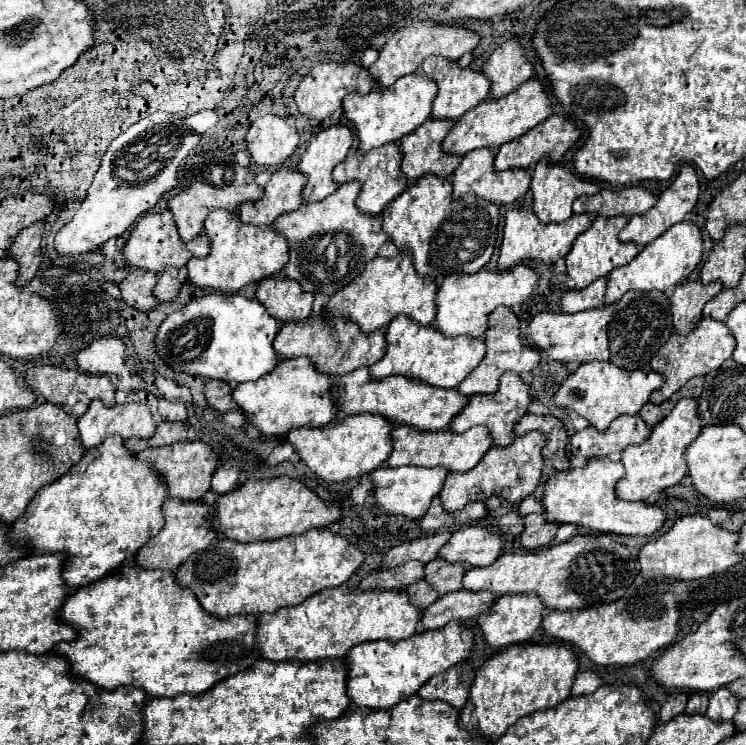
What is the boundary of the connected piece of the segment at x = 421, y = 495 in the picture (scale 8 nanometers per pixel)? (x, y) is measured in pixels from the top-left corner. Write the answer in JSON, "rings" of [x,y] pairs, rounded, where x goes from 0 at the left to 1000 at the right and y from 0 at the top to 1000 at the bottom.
{"rings":[[[507,627],[504,632],[496,635],[499,646],[499,667],[504,670],[504,678],[525,691],[544,691],[550,697],[560,697],[571,689],[579,667],[587,664],[592,656],[595,640],[601,638],[598,630],[582,627],[582,630],[568,630],[568,627]]]}

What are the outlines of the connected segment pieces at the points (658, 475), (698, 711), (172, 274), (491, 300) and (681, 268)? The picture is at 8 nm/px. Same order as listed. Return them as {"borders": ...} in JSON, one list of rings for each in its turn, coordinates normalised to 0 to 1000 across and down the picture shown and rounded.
{"borders":[[[[912,536],[906,546],[874,576],[866,592],[858,597],[845,597],[834,605],[831,619],[836,624],[836,640],[831,640],[826,648],[826,667],[836,672],[866,672],[871,664],[906,651],[920,638],[920,619],[914,616],[920,595],[925,595],[938,576],[941,565],[933,557],[933,538]]],[[[930,930],[922,938],[920,960],[944,960],[946,952],[949,952],[949,933],[946,930]]],[[[220,361],[217,366],[212,366],[212,377],[204,388],[204,396],[209,399],[209,404],[231,404],[239,396],[241,388],[241,377],[239,377],[239,361]]],[[[705,353],[689,356],[678,364],[641,364],[635,369],[601,369],[592,383],[587,385],[584,393],[584,428],[582,439],[595,450],[595,452],[646,452],[651,444],[651,423],[660,420],[665,412],[678,409],[694,409],[702,401],[710,399],[716,383],[718,383],[718,366],[710,361]]],[[[914,297],[890,310],[885,318],[879,318],[874,326],[869,326],[845,353],[826,358],[812,372],[812,396],[810,409],[826,407],[839,391],[895,391],[898,385],[906,385],[912,377],[917,377],[938,353],[941,342],[941,315],[938,307],[925,299]]]]}

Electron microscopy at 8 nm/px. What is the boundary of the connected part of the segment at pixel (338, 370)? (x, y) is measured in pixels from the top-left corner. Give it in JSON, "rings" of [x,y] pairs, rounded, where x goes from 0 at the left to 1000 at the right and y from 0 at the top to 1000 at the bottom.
{"rings":[[[420,421],[408,431],[378,436],[367,455],[367,471],[375,477],[375,482],[413,479],[418,482],[426,501],[440,501],[442,506],[464,503],[475,495],[501,490],[507,482],[512,482],[515,468],[517,460],[512,455],[512,444],[485,447],[475,434],[464,434],[457,426],[432,427],[429,423]]]}

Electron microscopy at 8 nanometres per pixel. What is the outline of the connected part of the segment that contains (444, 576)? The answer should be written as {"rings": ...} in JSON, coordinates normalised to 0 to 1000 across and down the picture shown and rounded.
{"rings":[[[582,750],[571,756],[568,764],[571,764],[568,780],[579,785],[587,799],[598,799],[598,796],[619,791],[619,772],[625,766],[622,758],[617,756],[606,758],[606,756],[598,756],[595,750]]]}

